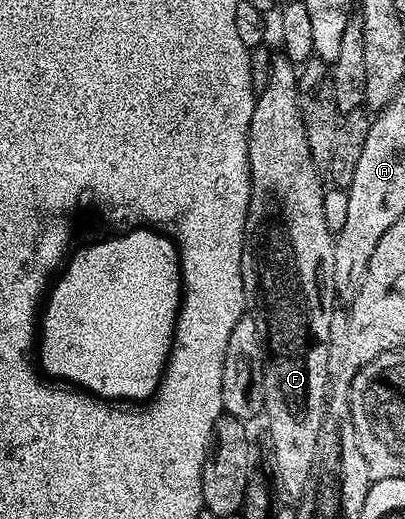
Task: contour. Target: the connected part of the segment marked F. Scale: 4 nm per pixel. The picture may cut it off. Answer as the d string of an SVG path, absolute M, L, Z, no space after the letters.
M277 56L270 62L270 75L266 78L266 87L257 91L252 112L252 124L248 128L248 164L250 165L250 199L246 213L246 227L244 228L244 244L242 245L242 279L244 292L248 299L249 313L254 315L256 328L260 328L262 344L266 352L264 364L264 419L270 429L270 450L274 453L274 472L278 482L286 494L291 494L294 500L301 499L310 474L314 470L313 461L316 455L317 437L320 433L321 420L325 417L325 406L328 393L327 378L329 376L329 344L330 325L336 311L336 295L334 293L334 239L328 224L324 224L324 185L320 175L320 167L312 160L312 152L308 150L308 135L304 132L304 120L298 103L298 70L295 63L285 56Z

